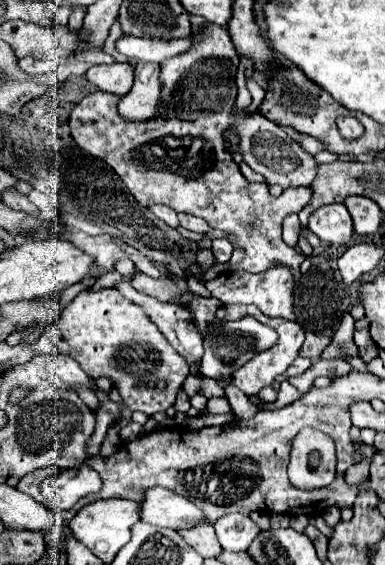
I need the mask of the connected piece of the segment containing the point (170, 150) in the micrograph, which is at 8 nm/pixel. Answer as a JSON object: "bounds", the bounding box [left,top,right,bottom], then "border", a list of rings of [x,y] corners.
{"bounds":[70,23,312,279],"border":[[[208,23],[194,29],[192,37],[194,41],[188,51],[160,65],[160,99],[164,105],[154,121],[124,121],[116,113],[120,97],[96,91],[86,95],[70,113],[72,137],[86,153],[106,161],[142,207],[162,203],[178,213],[198,215],[214,229],[230,231],[236,237],[230,241],[246,251],[244,261],[232,269],[260,273],[278,261],[290,265],[298,279],[304,255],[284,243],[282,226],[290,213],[298,213],[308,205],[312,189],[284,189],[280,197],[272,197],[266,183],[250,183],[244,179],[220,137],[230,125],[230,113],[236,101],[234,77],[240,63],[238,53],[222,25]]]}

